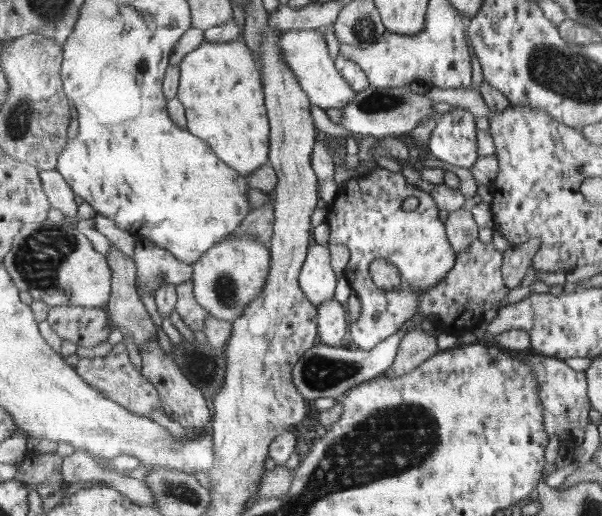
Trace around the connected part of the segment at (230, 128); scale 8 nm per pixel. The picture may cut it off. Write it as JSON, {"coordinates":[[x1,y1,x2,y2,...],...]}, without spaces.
{"coordinates":[[243,38,233,42,203,41,193,52,187,54,180,64,178,95,185,106,188,129,207,142,219,159,231,168,247,176,270,161,270,120,266,106,261,68,254,52]]}

